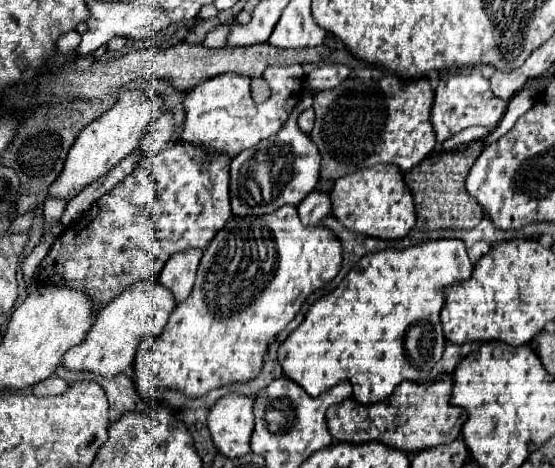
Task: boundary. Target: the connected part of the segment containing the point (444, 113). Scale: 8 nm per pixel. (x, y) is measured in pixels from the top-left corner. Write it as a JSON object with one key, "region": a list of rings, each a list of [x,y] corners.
{"region":[[[472,67],[472,69],[458,69],[458,71],[450,71],[444,79],[442,85],[436,87],[434,91],[434,103],[432,103],[432,111],[430,111],[430,123],[434,127],[436,133],[436,147],[434,151],[440,153],[442,151],[442,143],[446,139],[450,139],[452,135],[456,135],[458,131],[472,127],[472,125],[486,125],[490,129],[494,129],[504,111],[506,111],[506,101],[498,99],[492,89],[488,79],[482,77],[480,67]]]}

